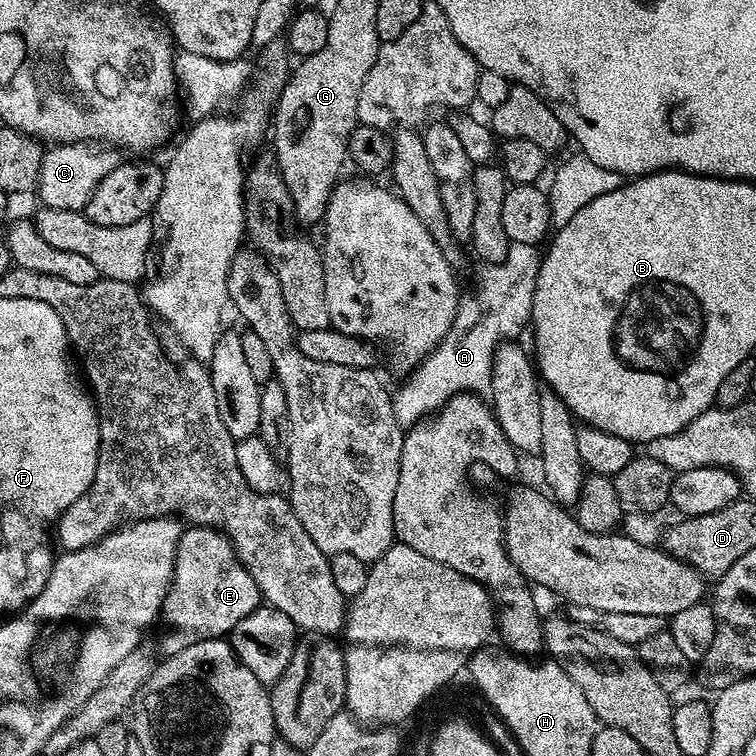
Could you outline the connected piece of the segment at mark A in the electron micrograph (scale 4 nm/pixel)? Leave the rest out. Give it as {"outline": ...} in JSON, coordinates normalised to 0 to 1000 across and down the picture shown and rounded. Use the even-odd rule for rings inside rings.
{"outline":[[[673,321],[672,329],[669,331],[669,341],[664,341],[664,347],[657,349],[640,349],[636,353],[635,366],[630,370],[630,397],[624,397],[612,403],[604,411],[601,426],[595,431],[595,437],[587,443],[585,452],[577,459],[577,462],[570,466],[563,475],[556,478],[549,487],[545,488],[542,496],[538,499],[540,509],[536,513],[529,513],[525,519],[521,519],[519,524],[519,536],[521,537],[521,553],[528,558],[529,565],[538,569],[550,565],[557,556],[565,556],[567,550],[582,544],[582,538],[589,534],[597,524],[604,524],[608,519],[623,519],[631,524],[639,524],[642,526],[649,525],[651,522],[651,485],[653,484],[653,468],[656,462],[661,459],[663,455],[676,451],[683,447],[683,443],[688,438],[697,435],[700,433],[701,425],[704,422],[704,390],[709,382],[709,374],[712,373],[712,362],[714,361],[714,345],[717,343],[717,333],[710,324],[706,323],[680,323]]]}

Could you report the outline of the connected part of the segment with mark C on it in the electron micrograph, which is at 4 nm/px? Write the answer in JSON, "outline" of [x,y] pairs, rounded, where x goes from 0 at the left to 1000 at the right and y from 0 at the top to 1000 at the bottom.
{"outline":[[[138,188],[77,190],[65,194],[56,209],[53,234],[46,247],[46,253],[53,254],[52,269],[71,278],[110,280],[114,267],[119,267],[119,257],[130,251],[135,235],[140,235],[140,230],[146,230],[146,225],[155,222],[160,214],[160,202]]]}

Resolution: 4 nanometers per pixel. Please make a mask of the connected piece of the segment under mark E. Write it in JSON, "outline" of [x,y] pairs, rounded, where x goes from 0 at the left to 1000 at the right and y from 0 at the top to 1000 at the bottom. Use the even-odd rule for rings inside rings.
{"outline":[[[245,697],[233,724],[228,772],[214,806],[216,824],[222,824],[228,836],[213,844],[210,856],[217,868],[229,868],[257,849],[300,843],[325,812],[345,799],[344,776],[300,708],[288,698]]]}

